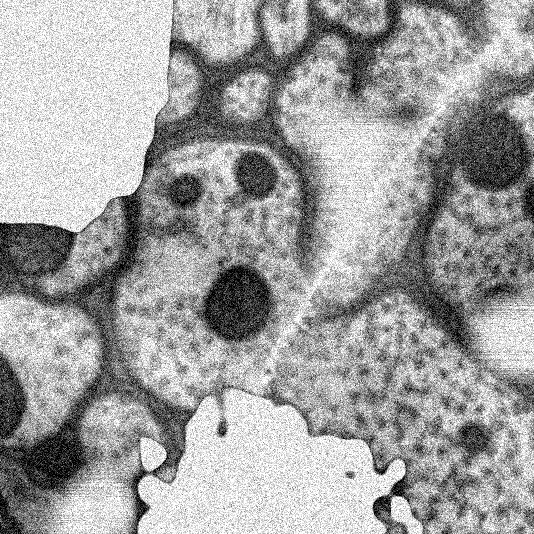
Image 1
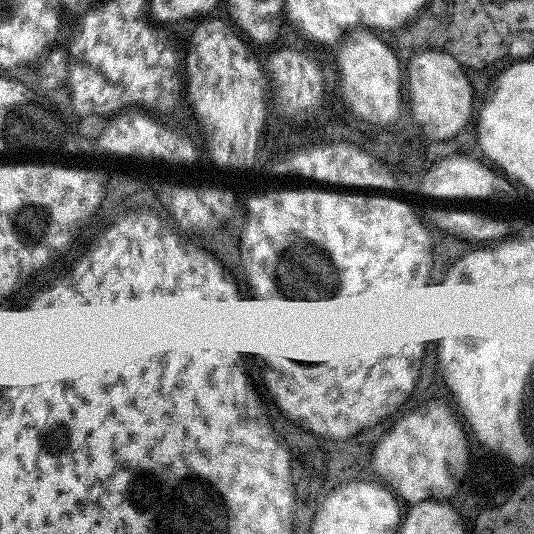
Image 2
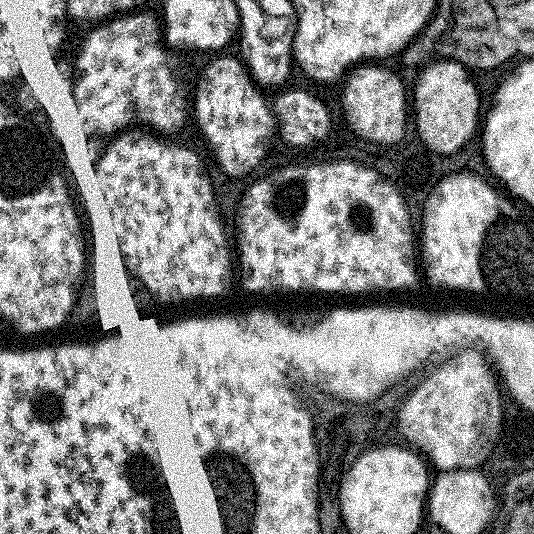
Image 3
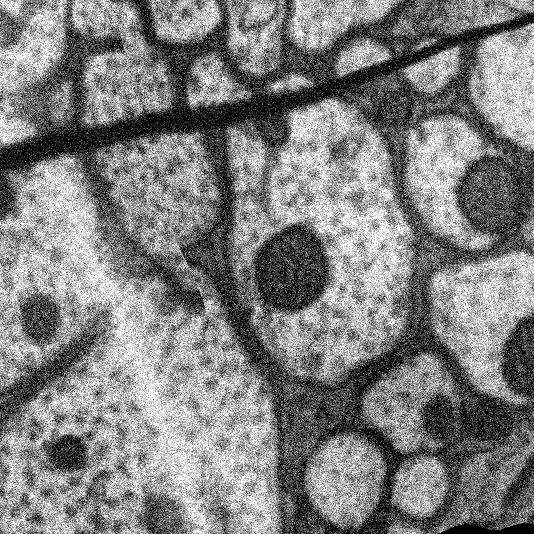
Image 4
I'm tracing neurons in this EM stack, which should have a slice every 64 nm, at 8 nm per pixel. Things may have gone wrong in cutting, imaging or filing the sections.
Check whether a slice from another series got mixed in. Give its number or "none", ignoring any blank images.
none

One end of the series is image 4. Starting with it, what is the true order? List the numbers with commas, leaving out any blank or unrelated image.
4, 3, 2, 1

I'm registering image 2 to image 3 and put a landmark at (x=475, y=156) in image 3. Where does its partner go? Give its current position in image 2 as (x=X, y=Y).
(x=471, y=142)

